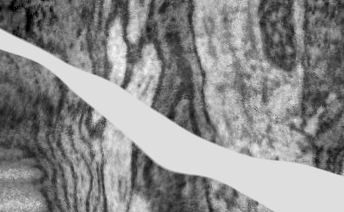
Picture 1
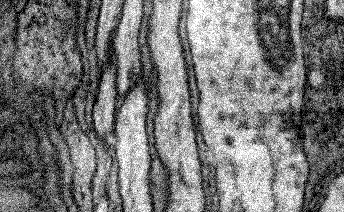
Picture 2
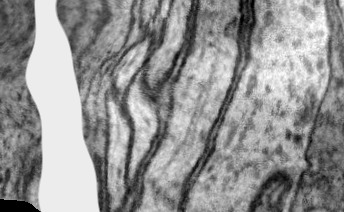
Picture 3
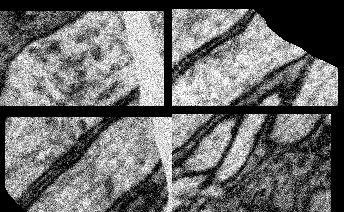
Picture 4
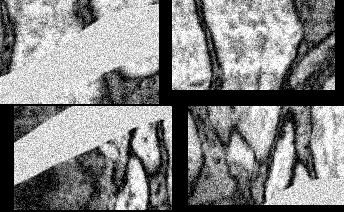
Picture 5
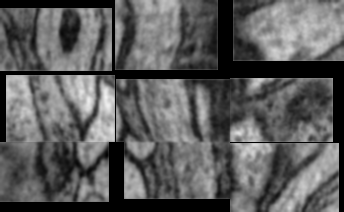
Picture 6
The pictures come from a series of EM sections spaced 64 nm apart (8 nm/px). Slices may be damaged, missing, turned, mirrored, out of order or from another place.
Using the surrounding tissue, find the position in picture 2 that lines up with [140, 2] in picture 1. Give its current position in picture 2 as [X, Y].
[136, 5]

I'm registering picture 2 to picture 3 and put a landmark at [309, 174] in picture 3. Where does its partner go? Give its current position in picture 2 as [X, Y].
[308, 64]

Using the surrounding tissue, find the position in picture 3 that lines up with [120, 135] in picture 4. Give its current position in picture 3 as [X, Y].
[223, 77]

